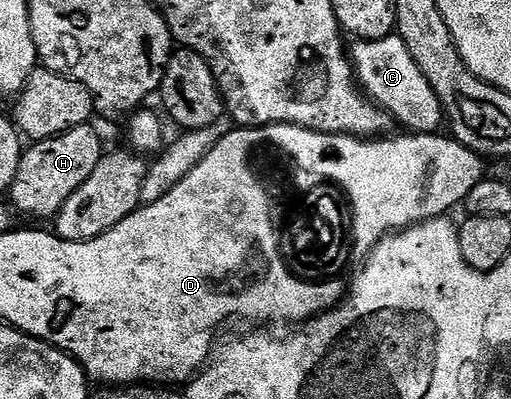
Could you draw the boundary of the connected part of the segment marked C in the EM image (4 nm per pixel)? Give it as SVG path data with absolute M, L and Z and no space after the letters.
M398 35L376 41L356 40L354 44L349 49L351 66L355 69L355 80L366 96L412 134L439 133L444 128L441 103L433 87L429 87L429 79L421 75L421 67L413 63L413 55L409 55Z

